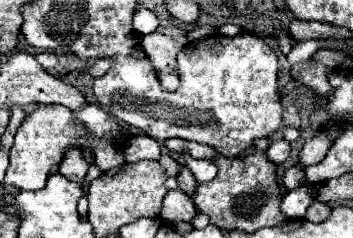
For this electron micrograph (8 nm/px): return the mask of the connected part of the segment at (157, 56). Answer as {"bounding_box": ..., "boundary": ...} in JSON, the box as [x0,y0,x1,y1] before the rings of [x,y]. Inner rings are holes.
{"bounding_box":[142,26,188,90],"boundary":[[[160,26],[152,34],[142,36],[142,48],[152,60],[164,90],[176,90],[180,84],[176,54],[188,44],[186,32],[178,26]]]}

